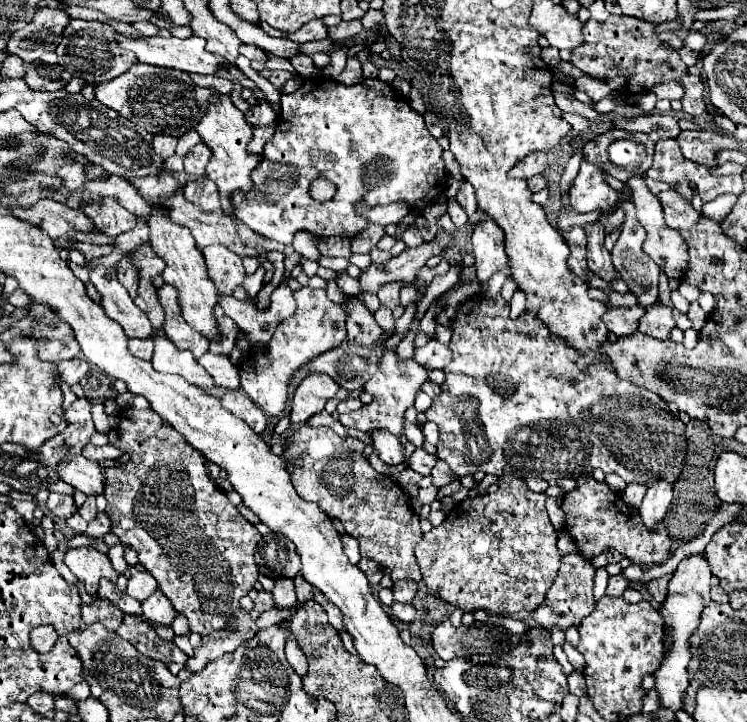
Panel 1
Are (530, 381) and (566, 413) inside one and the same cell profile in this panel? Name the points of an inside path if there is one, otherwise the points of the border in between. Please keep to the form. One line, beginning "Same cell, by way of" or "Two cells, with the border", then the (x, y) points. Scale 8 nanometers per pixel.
Same cell, by way of (558, 412)

